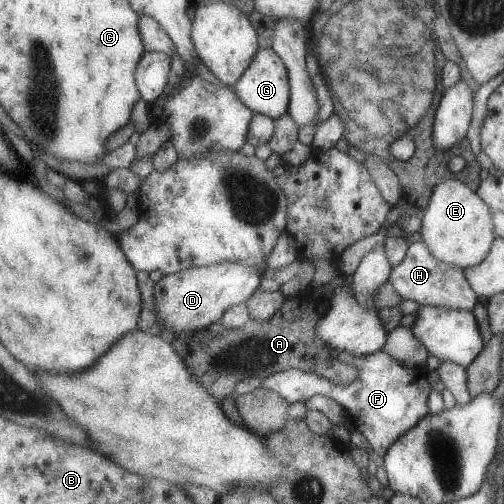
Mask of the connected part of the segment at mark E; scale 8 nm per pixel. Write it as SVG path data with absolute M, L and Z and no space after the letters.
M452 178L444 179L433 189L419 231L421 241L436 260L463 269L480 264L496 238L488 204L469 185Z

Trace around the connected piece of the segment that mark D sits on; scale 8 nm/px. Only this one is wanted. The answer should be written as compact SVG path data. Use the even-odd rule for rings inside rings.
M224 261L164 275L153 290L156 318L174 336L195 333L220 322L231 306L245 303L260 286L263 272L244 263Z

